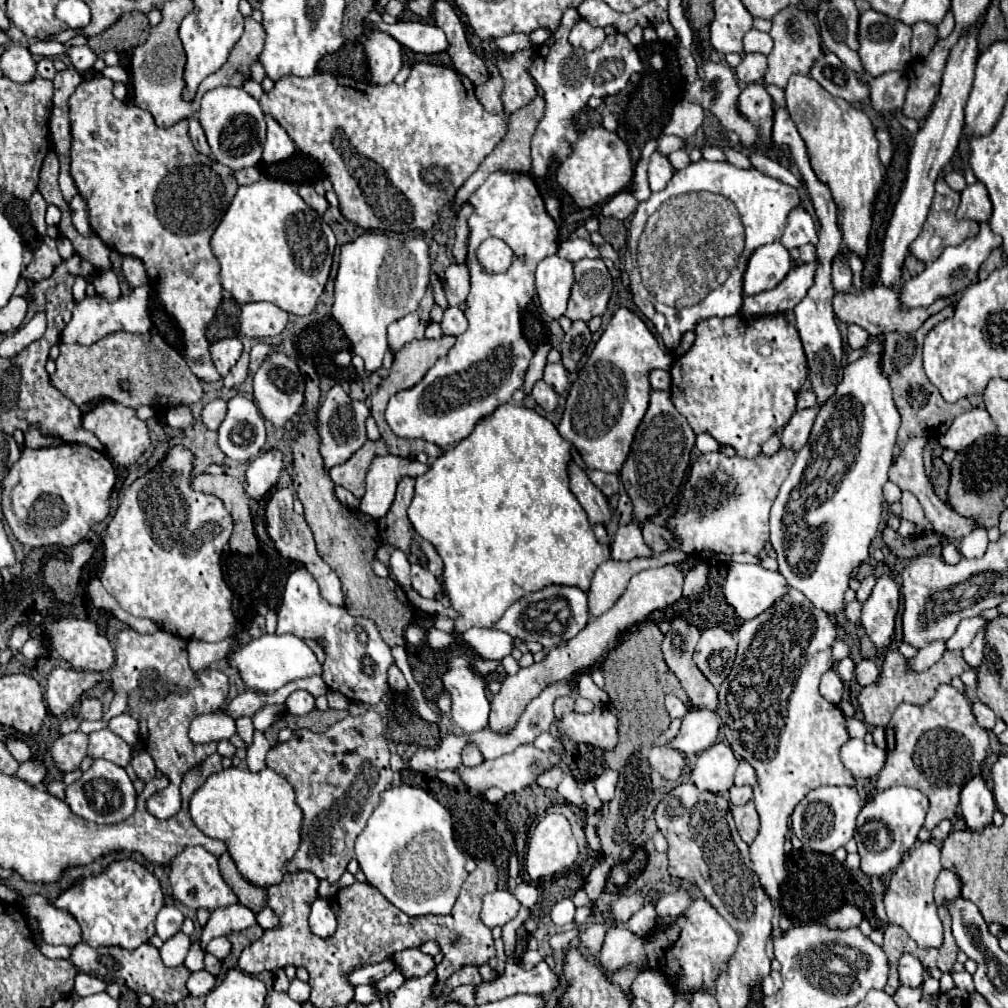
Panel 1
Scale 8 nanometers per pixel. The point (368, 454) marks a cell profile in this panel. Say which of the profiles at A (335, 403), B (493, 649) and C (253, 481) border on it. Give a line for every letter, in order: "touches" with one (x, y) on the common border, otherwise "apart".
A: touches (349, 457)
B: apart
C: apart

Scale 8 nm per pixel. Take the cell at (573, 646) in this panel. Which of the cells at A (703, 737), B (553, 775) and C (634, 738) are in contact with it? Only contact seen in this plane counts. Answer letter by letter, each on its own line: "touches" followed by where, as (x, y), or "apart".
A: apart
B: apart
C: touches (633, 628)

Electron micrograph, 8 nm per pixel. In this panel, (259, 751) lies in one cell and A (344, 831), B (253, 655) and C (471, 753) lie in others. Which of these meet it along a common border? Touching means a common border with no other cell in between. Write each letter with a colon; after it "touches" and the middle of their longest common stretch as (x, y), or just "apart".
A: touches (265, 756)
B: apart
C: apart

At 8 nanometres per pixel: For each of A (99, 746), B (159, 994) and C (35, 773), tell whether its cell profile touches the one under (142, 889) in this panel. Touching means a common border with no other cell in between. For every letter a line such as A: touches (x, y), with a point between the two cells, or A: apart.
A: apart
B: touches (114, 945)
C: apart

